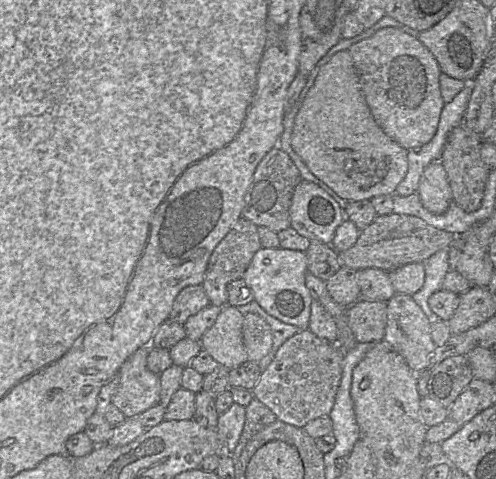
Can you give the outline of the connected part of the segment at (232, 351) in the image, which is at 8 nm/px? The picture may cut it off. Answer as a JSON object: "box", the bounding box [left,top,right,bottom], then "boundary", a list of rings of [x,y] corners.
{"box":[199,305,248,369],"boundary":[[[224,305],[214,324],[199,339],[202,350],[206,351],[220,367],[233,369],[248,361],[243,342],[243,318],[238,307]]]}

